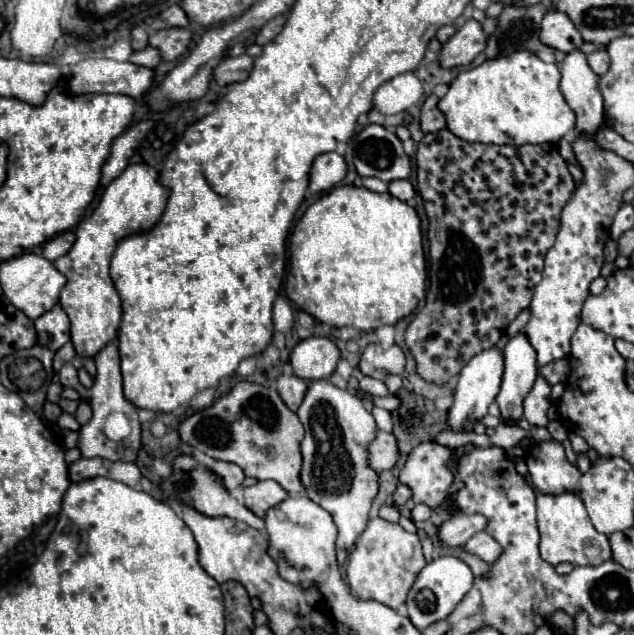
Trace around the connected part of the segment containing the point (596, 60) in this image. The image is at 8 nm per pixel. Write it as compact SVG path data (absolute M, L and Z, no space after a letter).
M605 51L589 53L589 55L587 55L587 59L589 59L589 67L591 67L597 75L607 73L607 69L609 69L609 65L611 65L611 59L609 59L609 55L607 55Z

